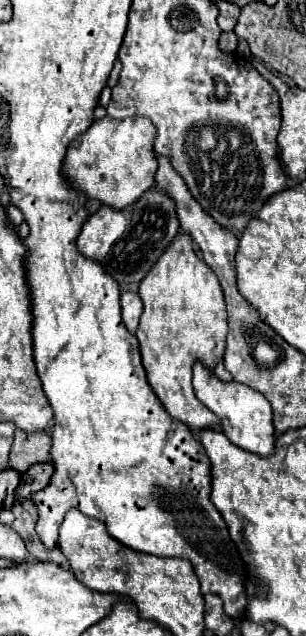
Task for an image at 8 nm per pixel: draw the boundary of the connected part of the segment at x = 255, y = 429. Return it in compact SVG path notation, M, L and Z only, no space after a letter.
M202 361L194 363L194 391L196 397L220 419L222 431L226 433L226 437L250 451L250 453L258 453L258 455L270 455L274 449L274 427L272 427L272 407L270 403L264 399L262 393L244 387L244 383L236 383L236 381L222 381L218 379Z

